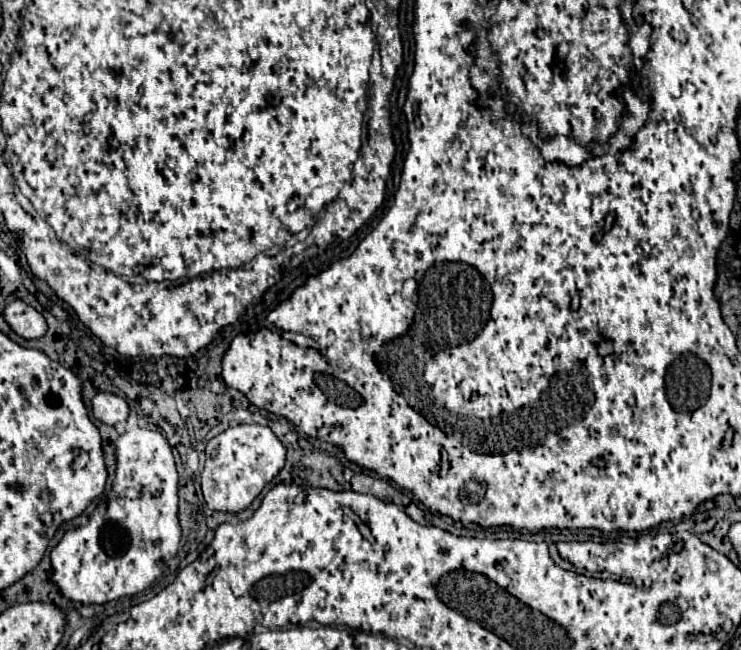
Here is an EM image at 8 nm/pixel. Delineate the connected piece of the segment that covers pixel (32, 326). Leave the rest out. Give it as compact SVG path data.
M14 301L6 305L2 315L12 331L24 339L40 339L48 329L44 317L24 301Z

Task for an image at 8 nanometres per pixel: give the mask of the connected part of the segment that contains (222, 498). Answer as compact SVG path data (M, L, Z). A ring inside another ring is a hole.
M236 425L206 443L206 465L202 471L201 489L204 501L214 511L242 511L262 489L278 475L286 461L284 445L262 425Z

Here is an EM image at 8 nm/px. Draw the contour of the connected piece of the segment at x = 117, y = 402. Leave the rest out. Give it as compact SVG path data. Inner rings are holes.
M96 391L94 399L92 399L92 415L106 423L106 425L118 425L124 423L128 419L128 403L124 397L114 395L114 393L106 393L106 391Z

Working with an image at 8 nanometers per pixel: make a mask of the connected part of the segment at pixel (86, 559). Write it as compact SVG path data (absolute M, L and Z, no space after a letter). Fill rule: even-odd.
M134 429L118 435L114 447L116 471L110 491L114 499L108 499L106 513L94 511L86 525L66 531L50 551L48 581L58 585L66 599L80 603L108 603L144 591L180 549L179 476L166 437L158 431ZM140 537L144 549L138 549Z

